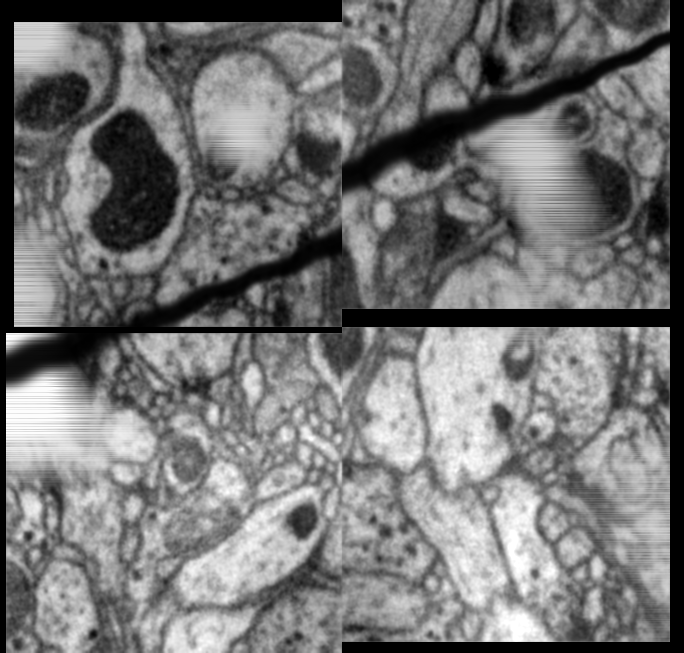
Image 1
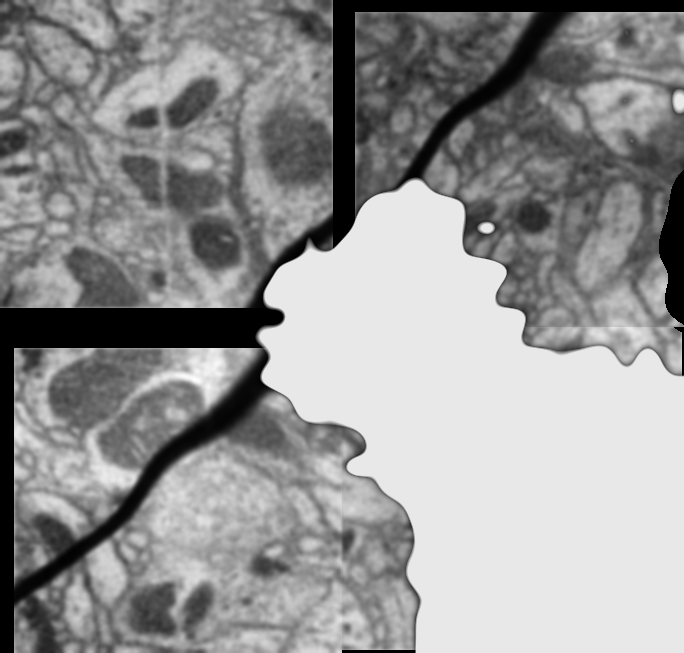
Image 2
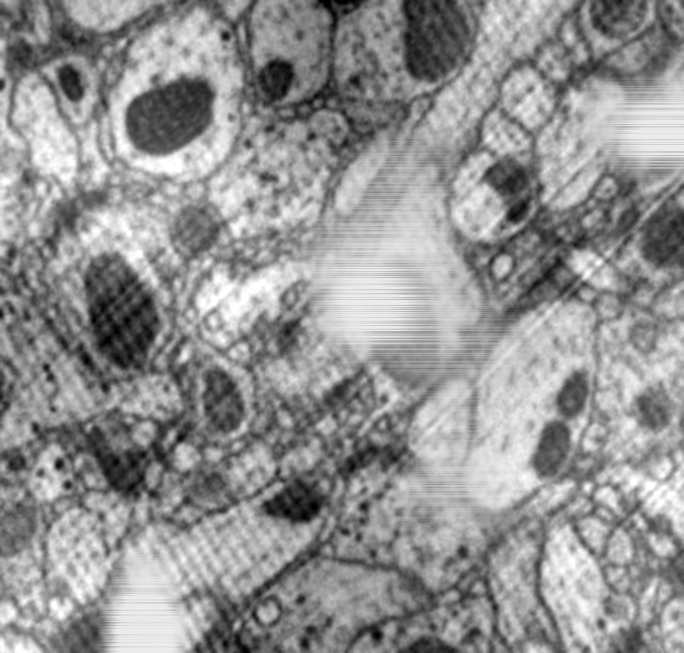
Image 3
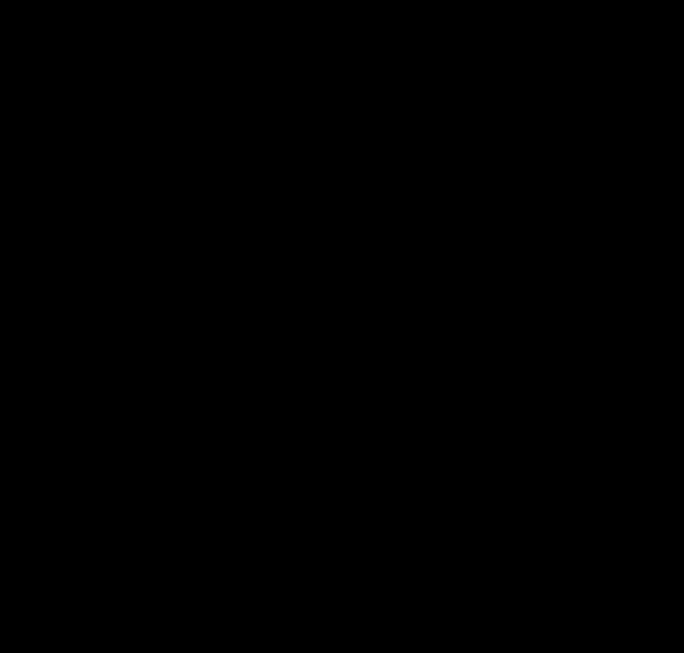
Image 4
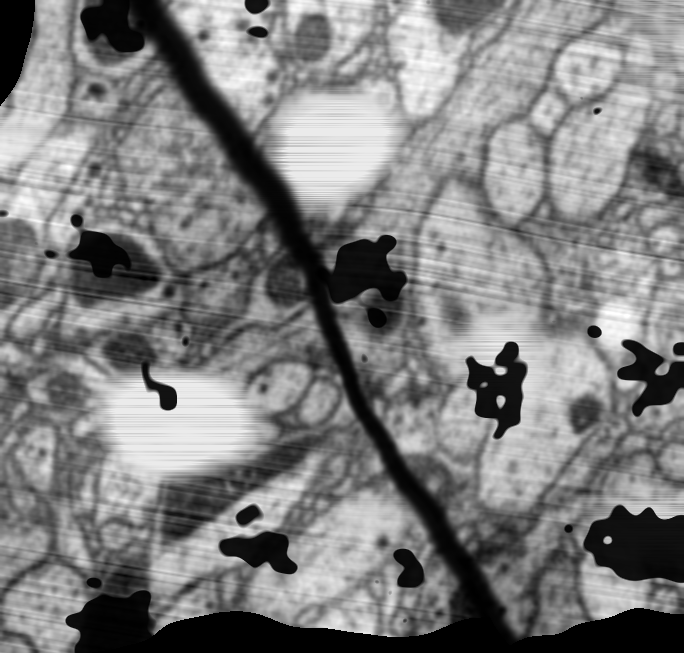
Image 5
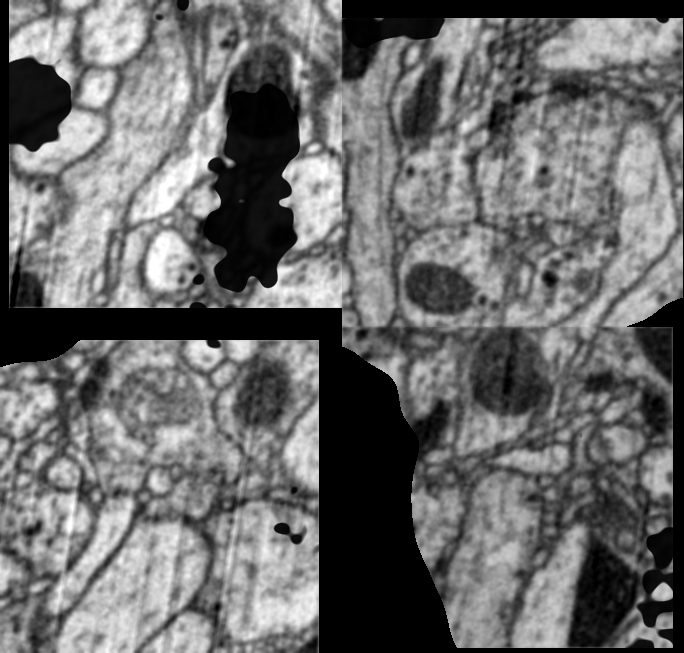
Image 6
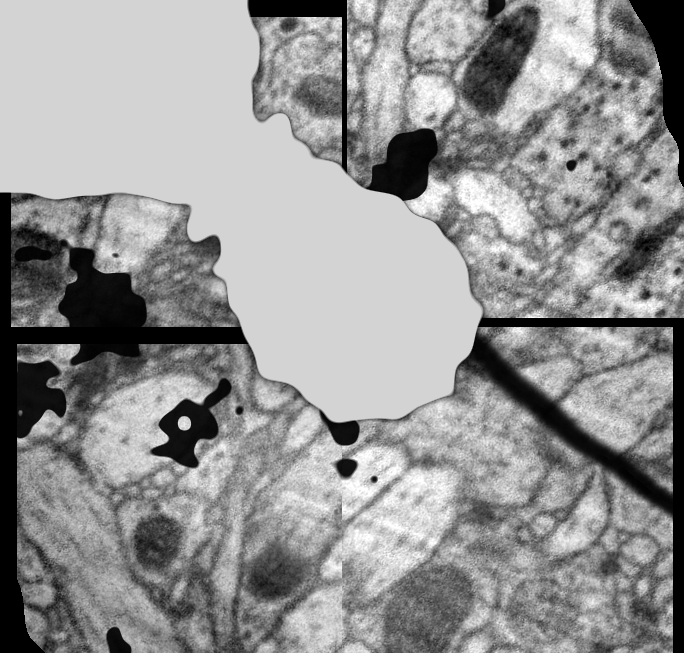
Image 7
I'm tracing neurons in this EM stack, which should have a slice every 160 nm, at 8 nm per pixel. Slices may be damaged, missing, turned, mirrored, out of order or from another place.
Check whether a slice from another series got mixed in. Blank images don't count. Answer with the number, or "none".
2

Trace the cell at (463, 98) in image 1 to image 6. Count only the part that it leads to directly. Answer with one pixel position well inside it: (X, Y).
(114, 28)

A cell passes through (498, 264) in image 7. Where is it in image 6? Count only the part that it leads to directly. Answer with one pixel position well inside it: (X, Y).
(622, 442)

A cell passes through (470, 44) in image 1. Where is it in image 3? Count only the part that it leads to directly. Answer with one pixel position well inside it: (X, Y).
(553, 60)

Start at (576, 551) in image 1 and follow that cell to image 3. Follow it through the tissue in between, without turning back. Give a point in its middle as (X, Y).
(620, 550)

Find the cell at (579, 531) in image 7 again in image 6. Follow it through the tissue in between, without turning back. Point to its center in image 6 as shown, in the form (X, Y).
(114, 515)

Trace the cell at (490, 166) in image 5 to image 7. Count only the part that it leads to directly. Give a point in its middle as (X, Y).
(353, 483)

